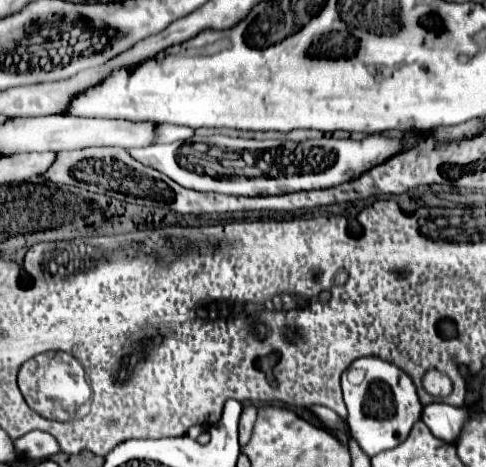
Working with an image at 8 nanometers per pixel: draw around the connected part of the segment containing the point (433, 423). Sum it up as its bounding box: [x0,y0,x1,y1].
[422,403,470,441]

